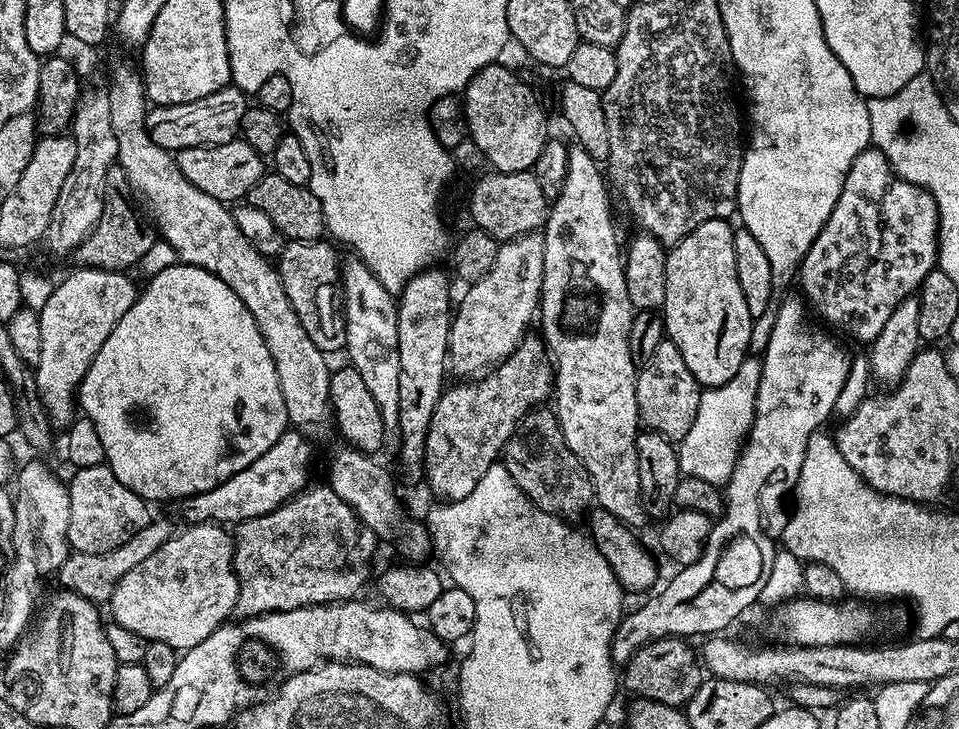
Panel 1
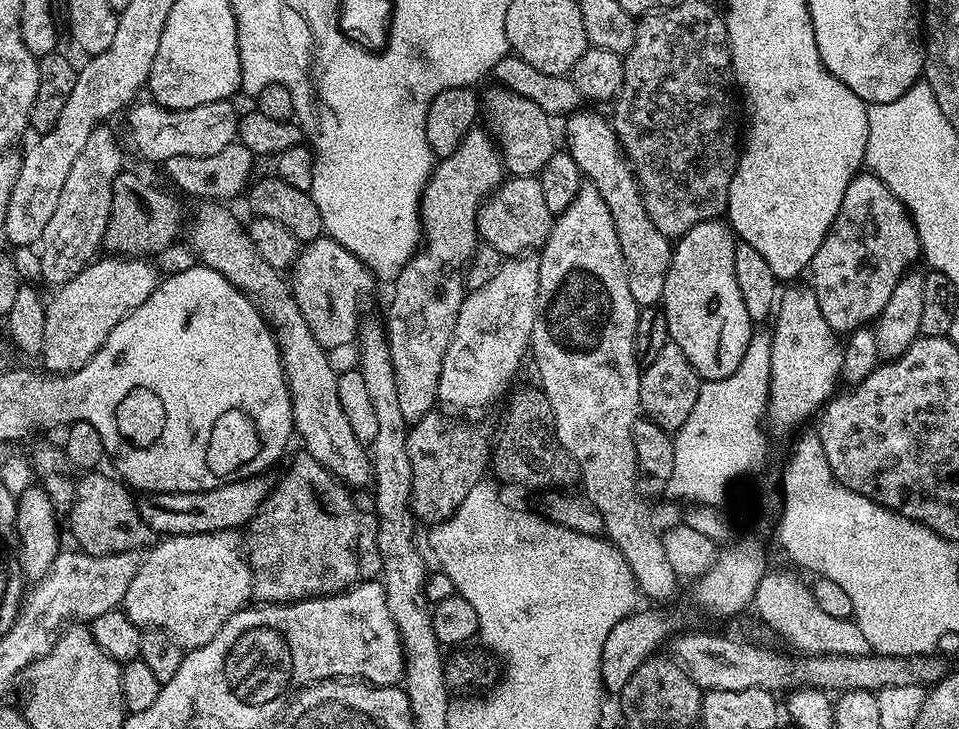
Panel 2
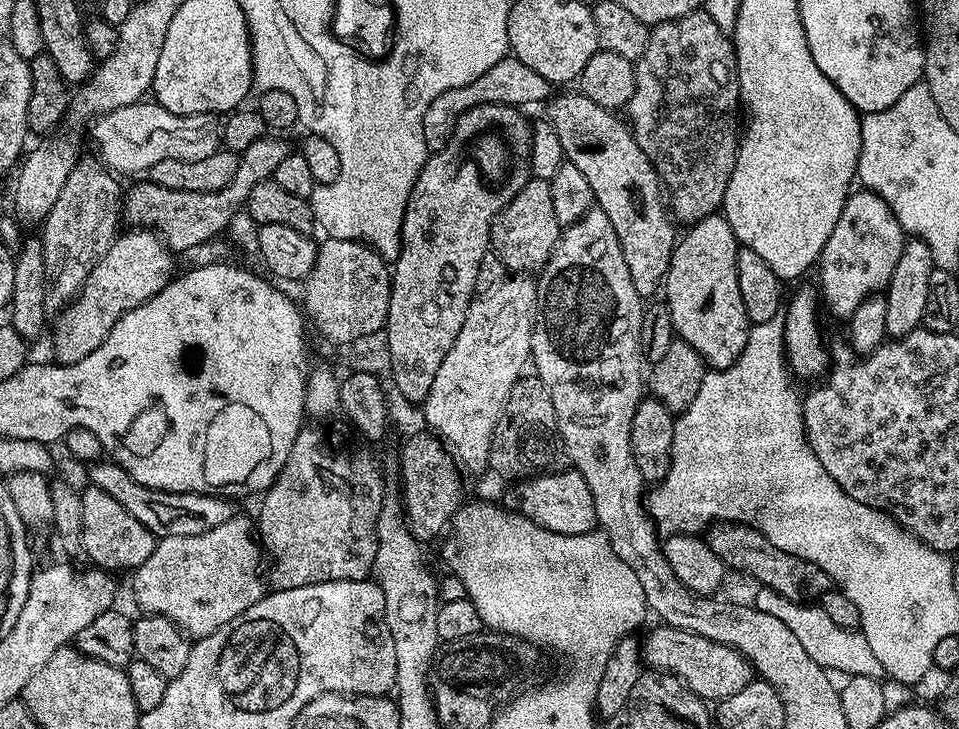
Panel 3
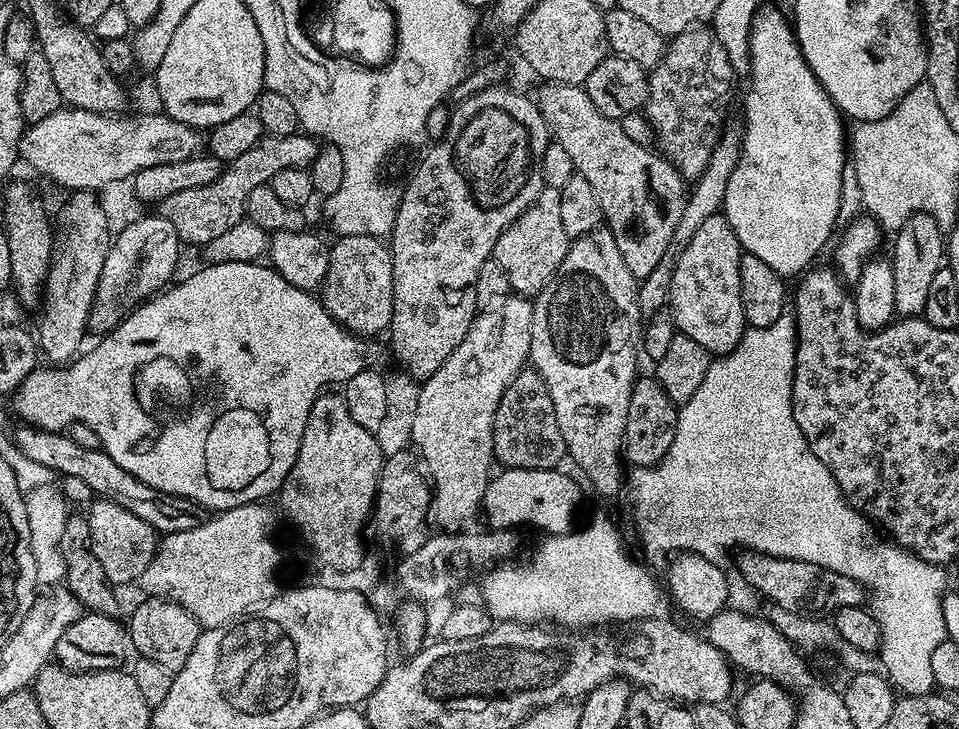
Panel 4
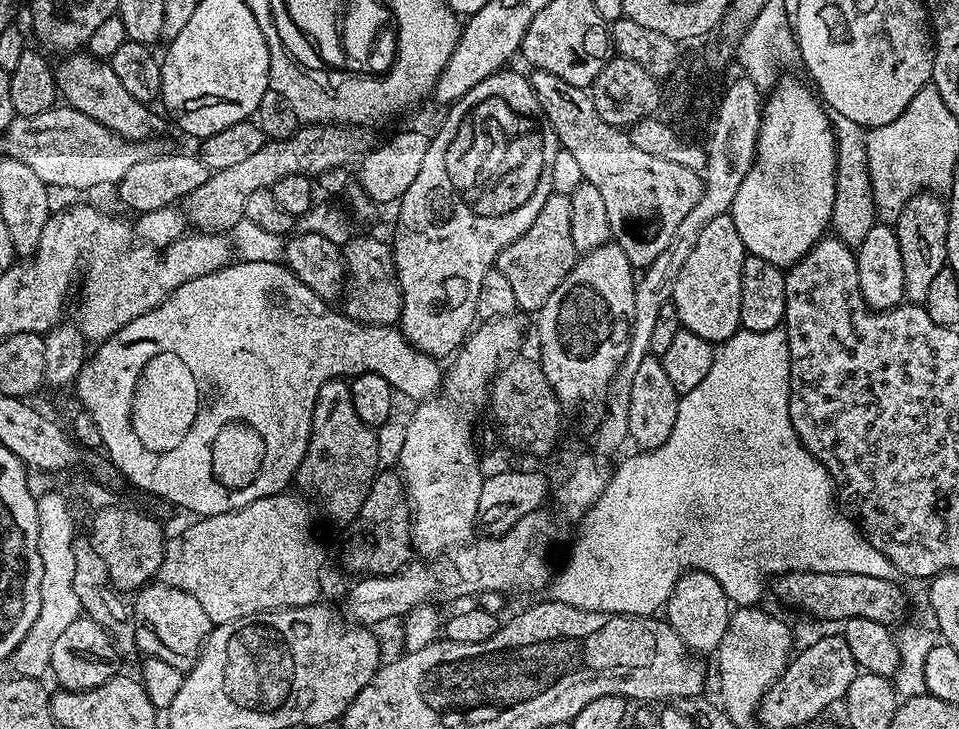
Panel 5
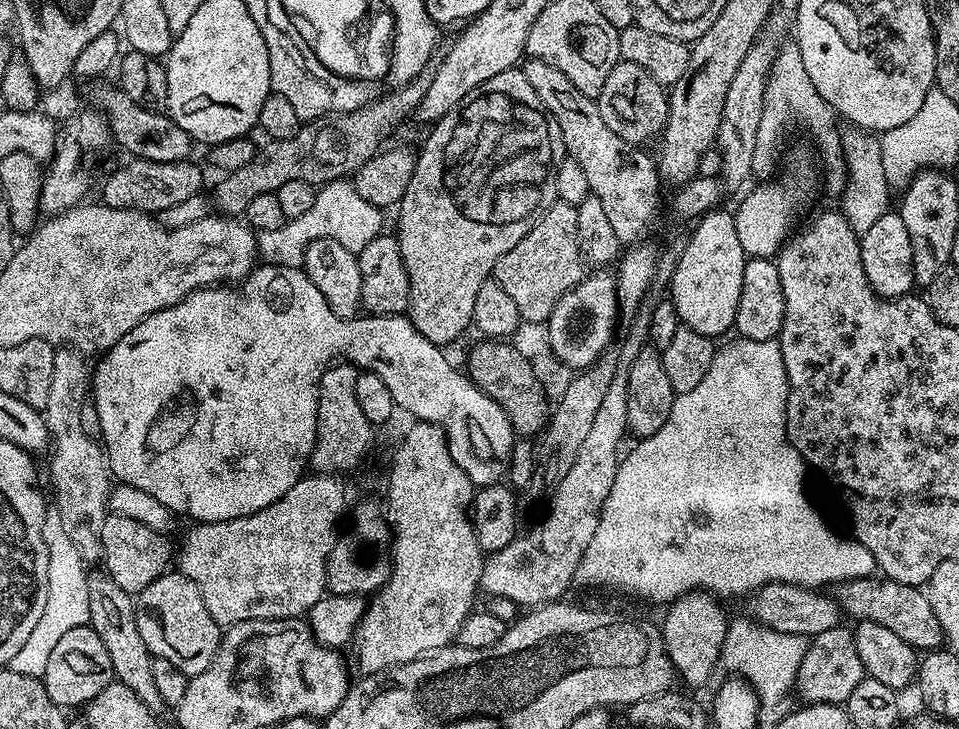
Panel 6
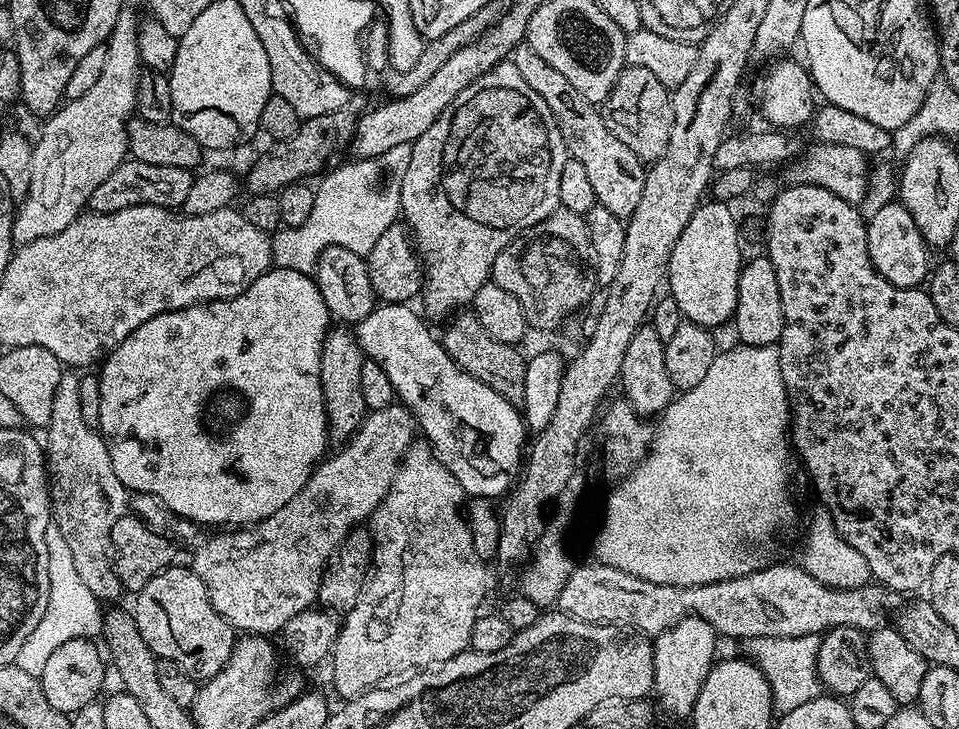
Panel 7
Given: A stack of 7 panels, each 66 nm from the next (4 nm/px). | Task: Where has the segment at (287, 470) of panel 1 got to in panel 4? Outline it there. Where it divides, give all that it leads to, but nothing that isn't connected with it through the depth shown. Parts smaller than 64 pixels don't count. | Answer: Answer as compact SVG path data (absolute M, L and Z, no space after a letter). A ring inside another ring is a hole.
M20 426L14 432L14 441L27 459L48 466L61 477L81 480L93 492L93 497L118 502L118 506L130 510L130 514L142 518L142 522L149 523L157 534L194 530L194 526L204 523L206 519L206 510L201 504L178 494L154 490L154 486L146 486L146 482L134 478L130 470L122 470L122 466L118 466L118 462L114 462L114 458L110 458L110 454L106 454L101 447L86 450L86 446L78 446L78 442L64 432L47 432L31 426Z

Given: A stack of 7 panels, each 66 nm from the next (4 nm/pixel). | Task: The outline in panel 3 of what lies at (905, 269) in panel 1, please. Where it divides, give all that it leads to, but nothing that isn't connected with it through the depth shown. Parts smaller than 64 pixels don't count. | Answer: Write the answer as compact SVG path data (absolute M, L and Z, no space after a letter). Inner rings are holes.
M867 190L859 191L853 191L842 206L842 214L838 214L838 223L830 230L818 261L819 295L826 308L841 318L852 316L866 298L887 289L906 243L905 230L884 199Z

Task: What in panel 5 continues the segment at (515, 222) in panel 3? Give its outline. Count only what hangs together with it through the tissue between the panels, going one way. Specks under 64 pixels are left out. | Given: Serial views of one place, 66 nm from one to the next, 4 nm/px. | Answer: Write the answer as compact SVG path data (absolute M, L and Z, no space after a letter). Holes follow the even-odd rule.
M553 192L546 198L546 206L538 210L538 218L534 218L530 230L526 230L522 238L510 242L510 246L498 254L495 268L510 281L517 309L521 313L536 314L546 298L550 298L550 294L554 294L554 290L558 290L560 283L570 274L577 259L574 237L570 235L570 196Z

